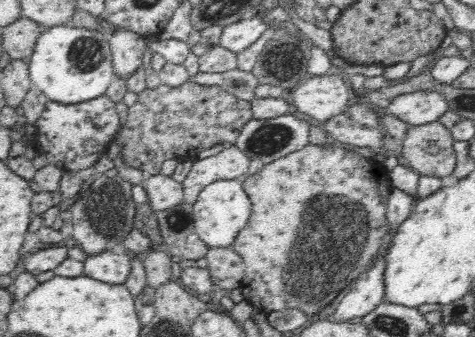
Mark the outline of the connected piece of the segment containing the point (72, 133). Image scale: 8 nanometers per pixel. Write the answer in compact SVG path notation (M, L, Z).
M106 94L74 105L49 101L36 122L33 142L38 155L46 157L51 166L77 172L94 166L104 156L118 126L116 103Z

